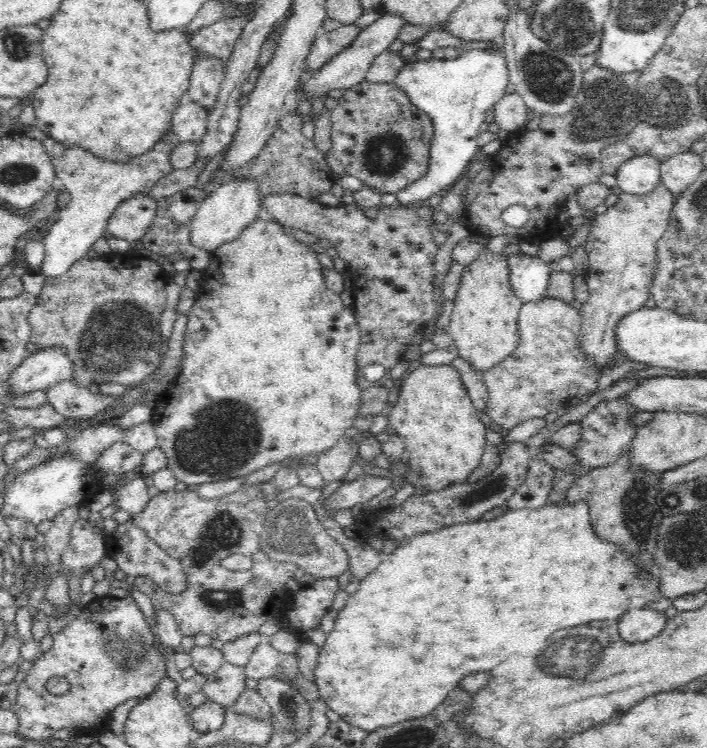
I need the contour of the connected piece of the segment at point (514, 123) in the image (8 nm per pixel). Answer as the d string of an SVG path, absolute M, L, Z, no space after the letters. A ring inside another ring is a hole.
M517 92L506 93L493 109L495 123L508 134L524 128L523 125L532 114L525 105L525 100Z

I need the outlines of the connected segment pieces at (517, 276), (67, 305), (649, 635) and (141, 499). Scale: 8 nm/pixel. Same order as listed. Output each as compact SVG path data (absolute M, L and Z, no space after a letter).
M502 254L506 259L512 291L524 303L544 297L550 282L551 268L536 255Z
M112 253L96 259L82 257L76 260L64 274L49 276L45 281L44 291L38 296L28 320L32 325L28 354L53 344L64 347L74 361L72 379L84 387L91 382L110 381L132 388L149 380L162 361L160 320L167 309L168 276L167 267L148 254Z
M648 607L631 609L619 621L617 629L628 643L644 643L658 636L668 622L670 612L656 612Z
M140 475L116 488L116 508L130 513L131 516L141 514L151 499L147 492L148 484L149 481Z

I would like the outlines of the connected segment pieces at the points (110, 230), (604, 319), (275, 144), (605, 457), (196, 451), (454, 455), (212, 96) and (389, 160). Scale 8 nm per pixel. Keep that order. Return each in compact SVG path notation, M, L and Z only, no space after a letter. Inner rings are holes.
M137 192L123 200L110 217L106 235L123 238L131 245L139 242L151 227L157 200L149 193Z
M660 184L652 194L646 194L646 196L622 191L616 205L598 215L593 227L590 228L583 247L586 249L588 257L588 268L591 272L596 272L596 284L592 284L592 288L588 288L588 300L582 305L583 320L580 343L582 343L582 351L598 363L600 372L604 367L610 369L607 362L617 349L616 326L620 324L620 320L627 314L646 307L646 302L650 298L654 283L654 270L658 266L657 243L668 230L673 206L674 200L670 191L663 184Z
M296 111L288 112L282 117L277 132L262 150L262 153L252 160L250 164L242 166L234 177L256 177L260 179L260 194L262 196L274 196L274 194L290 194L304 198L315 198L332 192L336 177L332 176L332 170L326 158L316 149L313 140L307 140L302 135L303 115L295 115Z
M626 395L600 401L592 411L580 419L579 423L583 428L582 436L572 451L586 467L590 467L590 470L614 464L629 452L629 447L633 443L638 427L632 424L631 420L636 412L639 412L638 407L630 403Z
M265 215L259 217L236 240L222 243L210 252L210 264L202 272L197 300L189 312L180 371L174 381L165 388L164 393L160 392L156 397L151 420L151 424L156 427L158 445L168 457L167 467L172 470L174 477L186 486L242 478L271 464L277 466L289 459L317 456L345 438L346 430L354 426L354 418L360 412L363 390L357 381L357 356L361 336L353 309L344 304L339 294L326 287L321 273L322 264L316 259L316 252L284 233L282 227L284 226Z
M420 365L405 375L395 407L388 416L391 432L405 442L405 481L427 493L438 493L454 484L467 484L486 448L488 426L480 421L478 413L460 375L451 365ZM422 474L426 476L424 480L420 480Z
M201 59L194 64L187 88L192 102L208 111L216 106L225 80L224 68L216 59Z
M363 81L347 89L337 100L336 106L329 110L329 122L332 123L332 154L340 160L347 174L359 178L366 185L397 194L426 174L431 140L434 136L432 121L424 111L410 102L405 92L394 81L392 83Z

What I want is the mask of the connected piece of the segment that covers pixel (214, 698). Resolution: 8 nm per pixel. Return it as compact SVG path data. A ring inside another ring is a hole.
M224 663L216 672L206 676L203 686L205 698L228 709L238 702L247 689L244 667Z

